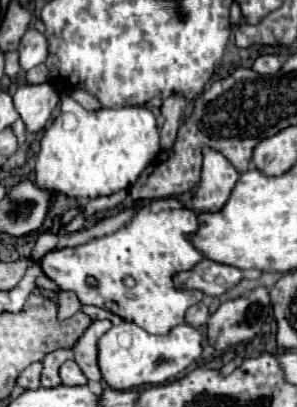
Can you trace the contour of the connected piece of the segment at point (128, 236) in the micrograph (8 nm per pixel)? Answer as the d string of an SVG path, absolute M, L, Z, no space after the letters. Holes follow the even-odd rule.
M176 198L152 200L140 208L128 226L76 248L48 252L40 260L40 268L60 290L74 290L82 304L98 306L126 322L136 322L150 334L170 334L174 326L184 322L188 306L204 298L202 292L176 290L172 284L172 276L188 268L188 248L194 248L188 236L196 234L196 230L198 216L194 210L184 208ZM88 274L98 280L96 288L86 284ZM124 276L132 276L136 286L126 288L122 284Z

